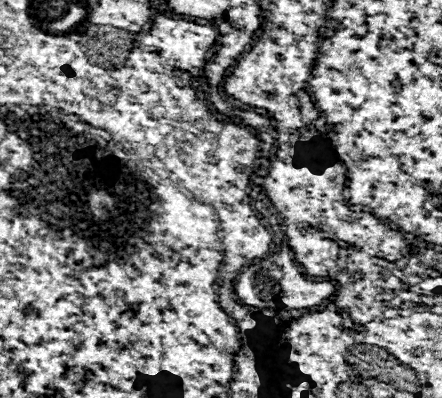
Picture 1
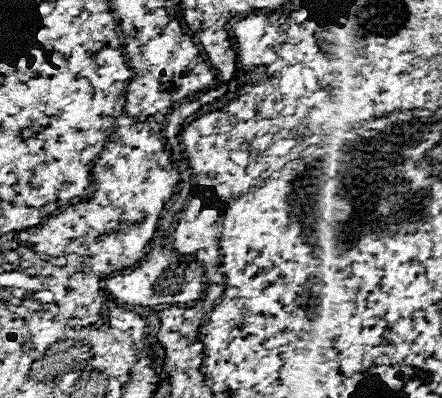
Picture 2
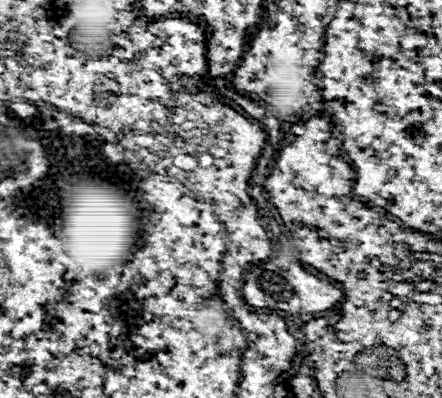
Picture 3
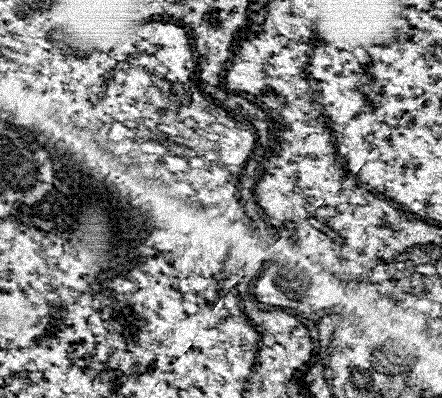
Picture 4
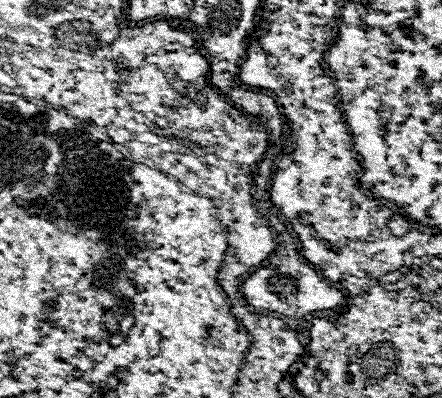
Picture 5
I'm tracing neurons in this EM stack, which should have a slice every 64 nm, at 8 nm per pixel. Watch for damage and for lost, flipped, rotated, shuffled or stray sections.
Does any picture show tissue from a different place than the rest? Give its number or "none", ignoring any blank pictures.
none

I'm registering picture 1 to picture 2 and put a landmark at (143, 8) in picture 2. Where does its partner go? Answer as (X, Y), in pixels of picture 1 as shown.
(299, 14)

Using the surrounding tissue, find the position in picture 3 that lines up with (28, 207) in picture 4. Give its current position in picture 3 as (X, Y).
(28, 196)

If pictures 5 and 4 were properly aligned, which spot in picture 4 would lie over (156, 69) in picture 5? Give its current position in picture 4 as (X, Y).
(144, 71)

